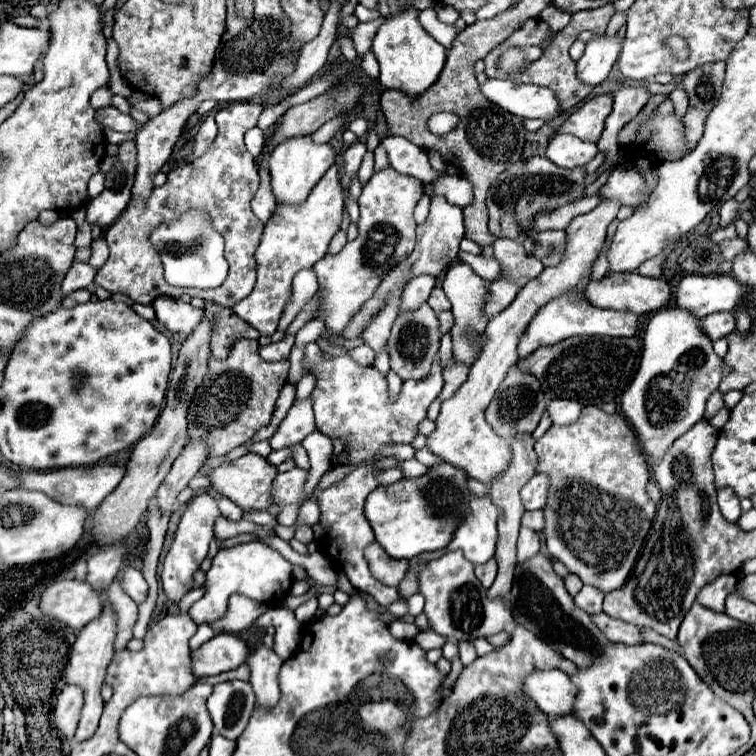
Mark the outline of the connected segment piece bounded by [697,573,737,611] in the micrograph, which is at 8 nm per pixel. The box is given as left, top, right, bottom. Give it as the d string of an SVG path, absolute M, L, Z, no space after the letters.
M729 573L729 575L719 575L715 581L707 583L707 585L699 591L697 599L699 599L705 607L709 607L709 609L713 609L713 611L723 611L725 597L733 591L735 583L737 583L737 577L735 577L733 573Z

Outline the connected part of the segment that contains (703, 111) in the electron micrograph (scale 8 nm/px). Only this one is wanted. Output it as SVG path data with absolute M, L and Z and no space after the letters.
M709 63L689 71L683 79L683 89L689 95L689 109L683 117L687 153L699 143L709 111L717 105L725 81L725 63Z

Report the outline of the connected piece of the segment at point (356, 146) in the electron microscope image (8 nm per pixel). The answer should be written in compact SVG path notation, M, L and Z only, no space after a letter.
M363 141L359 143L353 143L351 147L345 149L345 153L341 155L343 157L343 167L341 167L341 185L345 189L351 187L351 179L355 177L355 173L359 171L359 165L361 165L361 159L363 155L367 153L367 147Z

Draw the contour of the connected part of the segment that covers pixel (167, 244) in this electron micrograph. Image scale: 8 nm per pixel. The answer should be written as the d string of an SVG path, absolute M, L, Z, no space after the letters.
M189 211L187 215L181 215L179 219L175 219L175 223L159 225L159 229L155 229L151 233L151 243L161 255L161 261L163 261L163 267L165 267L165 281L169 285L195 287L195 289L215 289L227 277L227 261L223 257L223 237L211 227L207 213Z

